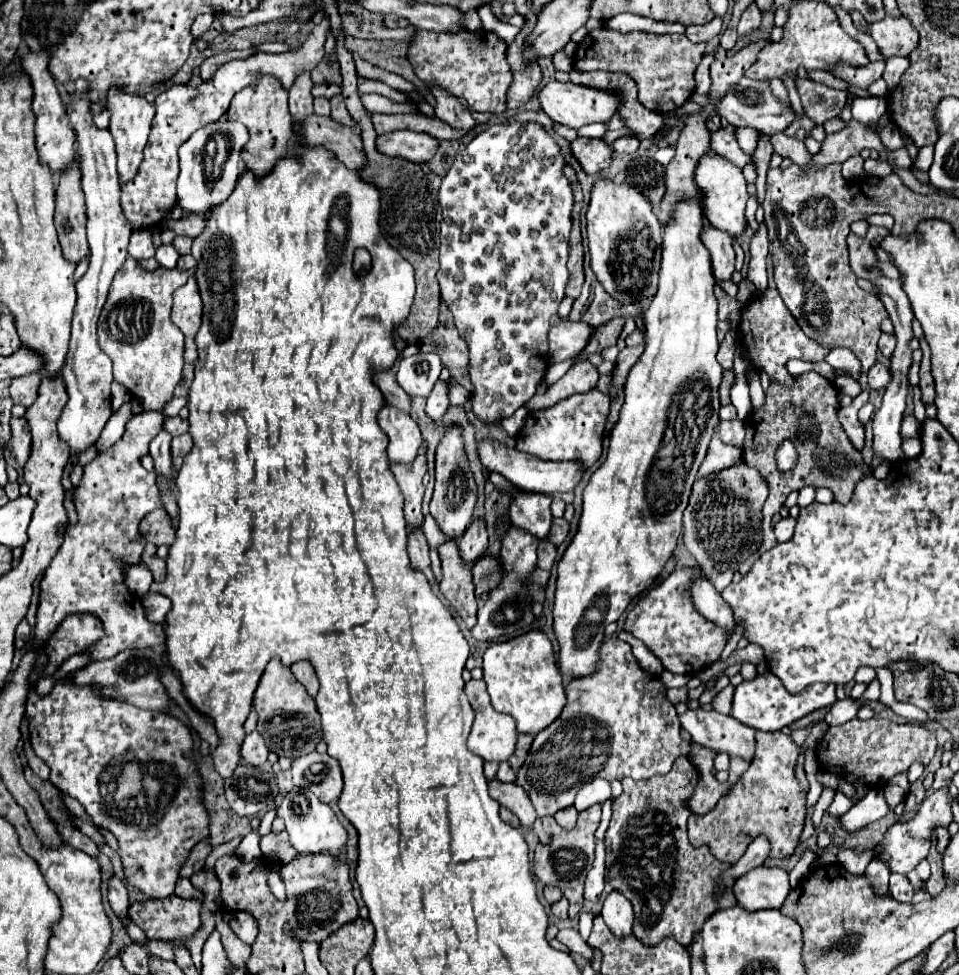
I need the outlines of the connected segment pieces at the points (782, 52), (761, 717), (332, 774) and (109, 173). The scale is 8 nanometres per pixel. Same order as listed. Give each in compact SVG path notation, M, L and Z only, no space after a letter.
M798 1L788 11L788 21L784 25L782 39L762 49L758 61L744 73L744 77L764 81L764 79L782 79L784 75L790 75L792 79L796 79L800 67L804 67L806 71L818 71L818 69L826 71L836 63L846 63L856 67L856 65L868 65L870 61L866 57L864 47L842 31L836 13L826 3Z
M772 673L758 675L754 681L742 681L736 687L734 693L734 703L732 703L732 717L746 723L752 729L760 731L778 731L784 725L790 725L808 713L816 709L830 709L838 701L836 697L836 687L834 685L810 685L810 689L804 689L802 693L788 693L784 685L774 677Z
M316 751L306 753L292 763L292 777L296 787L310 789L320 801L326 803L338 799L344 785L338 761Z
M86 79L74 81L74 93L70 93L70 103L66 105L66 113L70 125L76 133L76 155L80 161L82 173L82 191L86 195L86 211L88 211L88 243L90 243L90 263L86 275L76 283L78 301L74 307L72 319L72 339L70 351L66 357L66 365L62 369L62 379L66 383L68 403L58 419L58 435L60 441L70 447L70 455L78 457L86 449L90 449L106 421L112 415L110 407L110 383L112 383L112 361L98 347L96 337L96 321L106 301L110 283L114 273L124 265L128 257L128 239L132 235L130 225L126 225L126 217L120 207L120 179L116 171L116 149L110 131L98 129L92 123L90 99L86 93L90 91L90 83Z

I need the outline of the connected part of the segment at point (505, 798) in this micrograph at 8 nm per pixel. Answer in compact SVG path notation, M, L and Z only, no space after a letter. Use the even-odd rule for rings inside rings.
M490 779L488 793L492 799L500 801L500 805L508 807L514 815L518 815L518 819L524 827L534 823L534 819L536 819L534 807L532 807L526 791L518 783L502 783L498 779Z

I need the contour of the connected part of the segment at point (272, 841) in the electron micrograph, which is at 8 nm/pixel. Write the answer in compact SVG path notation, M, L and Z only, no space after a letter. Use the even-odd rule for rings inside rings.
M286 831L281 833L271 832L270 835L264 835L262 841L260 841L260 849L265 857L278 855L282 863L288 863L290 859L296 857L296 849L292 849Z

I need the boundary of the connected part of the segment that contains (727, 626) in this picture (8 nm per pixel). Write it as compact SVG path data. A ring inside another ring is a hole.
M696 579L692 585L692 601L696 610L707 620L722 627L726 633L734 631L736 621L730 605L722 599L720 593L716 593L714 587L710 587L708 579Z

